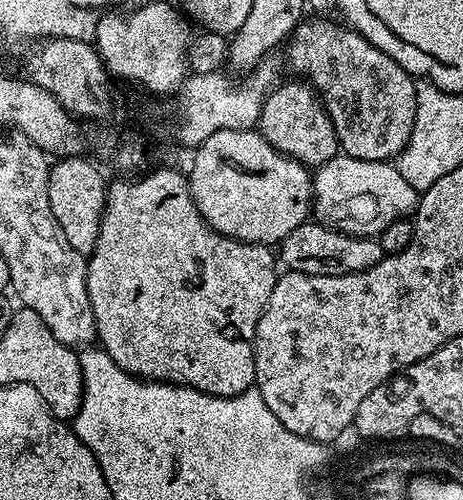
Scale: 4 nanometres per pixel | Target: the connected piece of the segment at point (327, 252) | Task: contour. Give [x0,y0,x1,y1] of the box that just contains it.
[279,219,387,275]

